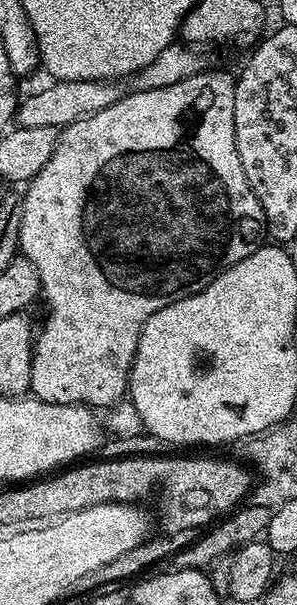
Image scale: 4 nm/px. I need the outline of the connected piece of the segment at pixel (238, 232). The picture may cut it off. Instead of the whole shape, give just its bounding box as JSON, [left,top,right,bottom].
[18,69,266,409]

